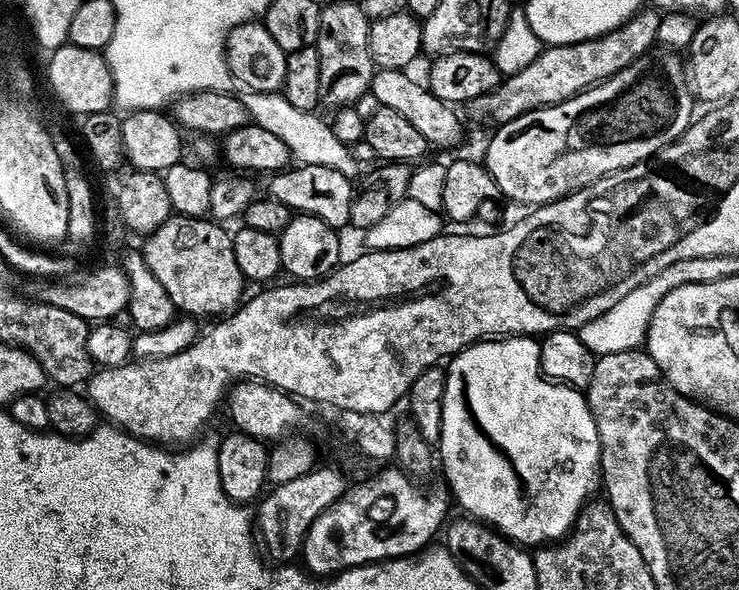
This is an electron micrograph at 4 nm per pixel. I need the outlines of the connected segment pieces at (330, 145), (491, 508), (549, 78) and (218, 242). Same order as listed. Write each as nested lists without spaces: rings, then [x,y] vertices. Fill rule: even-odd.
[[[249,91],[247,95],[243,97],[243,101],[248,108],[251,123],[282,138],[282,142],[286,142],[292,152],[293,161],[310,166],[330,166],[338,170],[338,174],[355,177],[356,160],[352,157],[353,149],[336,137],[327,119],[319,120],[315,111],[303,112],[298,110],[298,106],[290,106],[290,102],[280,92]]]
[[[511,334],[503,338],[485,338],[477,343],[471,344],[469,348],[463,348],[461,352],[456,353],[451,357],[446,364],[446,390],[444,391],[444,405],[442,406],[442,434],[440,435],[440,442],[438,445],[438,460],[442,465],[444,463],[444,476],[447,487],[450,489],[450,496],[453,501],[456,500],[465,508],[467,515],[473,520],[483,520],[490,528],[495,528],[496,531],[501,532],[503,536],[508,537],[514,543],[521,546],[547,546],[553,542],[559,542],[572,531],[572,525],[576,523],[578,514],[584,508],[589,500],[597,495],[598,485],[601,483],[602,477],[600,475],[600,439],[598,438],[598,430],[596,423],[592,417],[592,411],[588,405],[588,397],[581,389],[571,388],[568,384],[557,384],[555,380],[549,380],[547,376],[540,371],[540,340],[531,336],[513,336]]]
[[[648,6],[631,16],[621,28],[615,28],[593,40],[581,44],[553,44],[545,47],[526,66],[526,70],[518,70],[518,74],[505,76],[500,87],[493,92],[482,94],[478,98],[467,101],[462,112],[472,120],[485,120],[491,126],[499,126],[526,114],[530,110],[538,110],[546,106],[554,106],[566,102],[570,97],[585,92],[588,88],[609,80],[618,70],[630,66],[641,59],[648,47],[657,43],[661,13],[655,7]]]
[[[173,214],[162,226],[147,233],[148,241],[142,247],[146,266],[162,282],[162,290],[170,294],[172,305],[189,317],[220,318],[235,312],[242,303],[246,281],[242,270],[238,270],[238,258],[234,258],[232,236],[224,228],[208,218]]]

